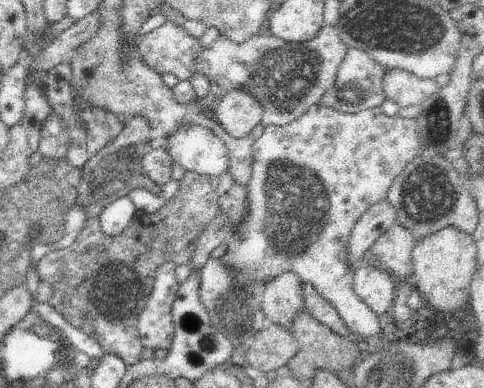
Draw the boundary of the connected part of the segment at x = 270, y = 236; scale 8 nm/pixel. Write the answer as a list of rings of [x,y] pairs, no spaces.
[[[314,104],[304,115],[301,115],[288,125],[265,127],[264,133],[253,143],[253,170],[251,171],[251,180],[246,185],[247,210],[245,218],[242,218],[242,221],[237,225],[235,230],[230,231],[226,241],[224,241],[227,244],[227,250],[224,255],[219,257],[220,263],[223,263],[231,270],[235,289],[247,289],[252,293],[254,285],[258,285],[258,283],[266,285],[266,283],[281,276],[284,272],[293,271],[298,274],[298,277],[304,284],[310,284],[314,287],[327,302],[330,302],[337,309],[339,316],[346,324],[346,327],[352,332],[354,338],[366,340],[366,338],[376,333],[385,334],[382,333],[383,330],[380,328],[378,314],[374,313],[372,308],[367,303],[364,303],[354,291],[353,279],[357,266],[350,267],[349,239],[358,219],[364,215],[364,212],[371,205],[382,201],[388,195],[388,189],[392,187],[394,179],[406,169],[406,165],[410,165],[410,161],[414,161],[420,155],[424,154],[418,141],[416,118],[403,118],[399,117],[399,115],[388,116],[380,108],[348,113],[332,109],[332,107],[328,107],[326,104]]]

